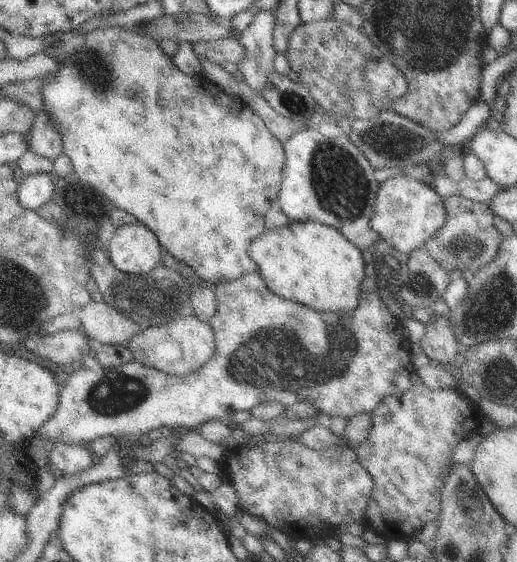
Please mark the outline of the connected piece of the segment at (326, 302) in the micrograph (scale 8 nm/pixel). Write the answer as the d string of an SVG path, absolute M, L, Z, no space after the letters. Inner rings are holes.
M320 221L291 222L284 228L264 233L249 248L250 258L258 265L264 284L274 293L320 312L354 312L360 302L361 284L372 273L362 252L348 242L333 226Z

